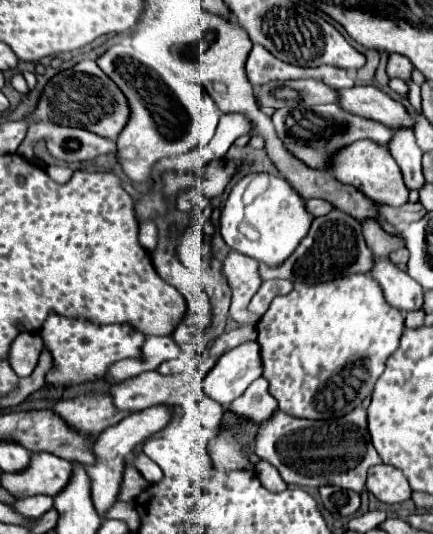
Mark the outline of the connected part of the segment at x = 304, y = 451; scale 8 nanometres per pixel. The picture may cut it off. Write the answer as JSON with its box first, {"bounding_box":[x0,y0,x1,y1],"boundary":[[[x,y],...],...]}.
{"bounding_box":[254,406,382,492],"boundary":[[[362,406],[354,408],[340,420],[336,418],[336,446],[334,420],[302,420],[278,410],[260,426],[254,452],[262,460],[276,466],[286,484],[300,488],[320,488],[334,484],[346,490],[362,492],[368,468],[382,462],[370,442],[366,428],[366,410]]]}

